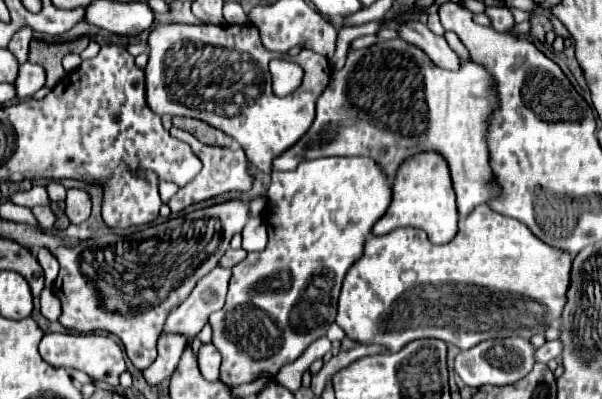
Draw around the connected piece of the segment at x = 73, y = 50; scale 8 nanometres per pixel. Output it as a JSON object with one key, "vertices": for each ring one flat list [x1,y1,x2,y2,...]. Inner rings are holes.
{"vertices":[[80,38,76,42,68,42,68,44,46,44,46,42,38,42,32,40,30,44,30,52,28,52,28,62,40,64,46,70,46,88,54,88,62,76,62,58,66,54,80,54,86,46,88,46,88,38]]}

